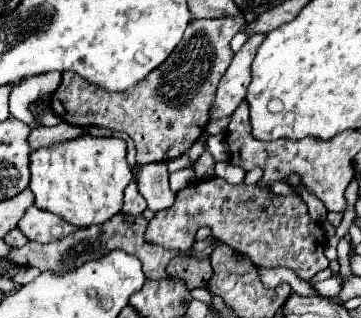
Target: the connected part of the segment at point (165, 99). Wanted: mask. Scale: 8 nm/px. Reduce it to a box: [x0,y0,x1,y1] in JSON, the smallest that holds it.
[51,18,245,164]

